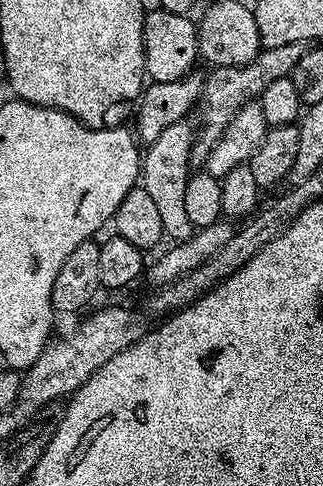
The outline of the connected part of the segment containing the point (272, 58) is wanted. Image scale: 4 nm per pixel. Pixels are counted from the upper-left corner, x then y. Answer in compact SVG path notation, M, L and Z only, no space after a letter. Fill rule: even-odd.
M299 42L262 48L259 56L249 65L214 67L206 74L197 104L197 113L201 119L197 122L196 137L193 149L190 150L190 167L193 171L202 170L206 166L209 153L240 108L256 100L273 81L288 78L293 66L304 56L306 48L306 44Z

